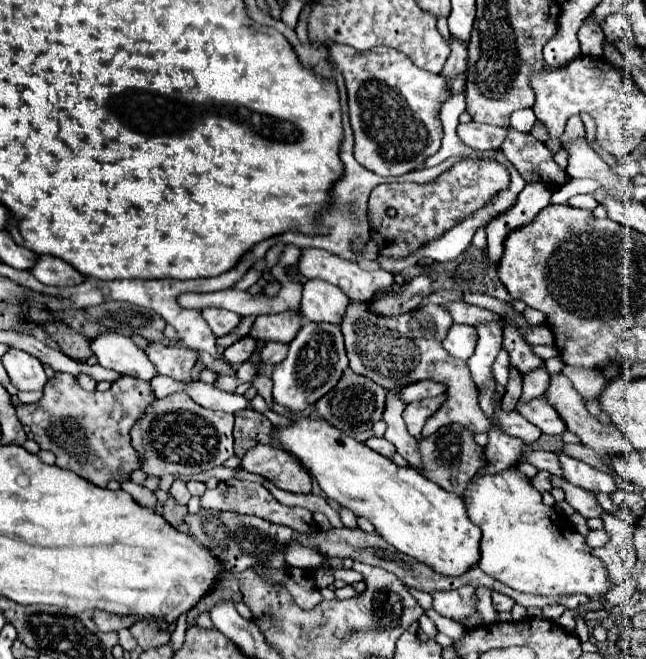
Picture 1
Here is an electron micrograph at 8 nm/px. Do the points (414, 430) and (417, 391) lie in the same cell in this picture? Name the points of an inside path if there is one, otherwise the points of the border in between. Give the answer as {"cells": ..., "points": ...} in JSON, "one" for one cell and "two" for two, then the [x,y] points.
{"cells":"two","points":[[407,404],[413,403],[414,401],[423,401],[424,399],[436,397],[436,395],[441,395],[442,393],[445,393]]}

